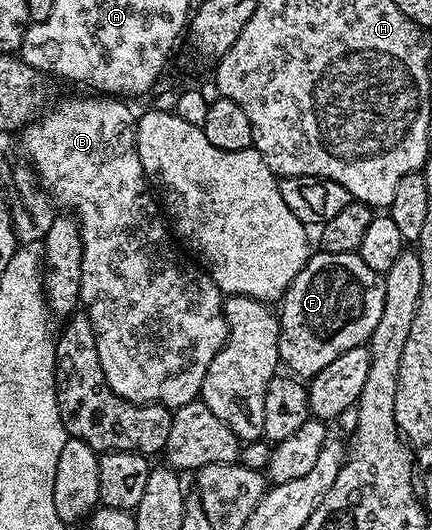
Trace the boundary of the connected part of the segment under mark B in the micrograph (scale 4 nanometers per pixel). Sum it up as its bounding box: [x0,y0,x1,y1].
[20,96,226,408]

